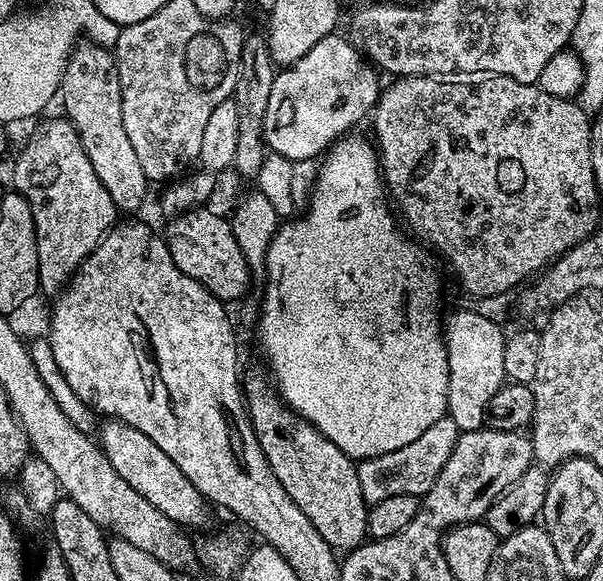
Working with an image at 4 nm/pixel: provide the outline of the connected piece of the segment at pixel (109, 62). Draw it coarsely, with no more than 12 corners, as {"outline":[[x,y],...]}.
{"outline":[[76,45],[59,94],[116,211],[149,183],[125,132],[114,53]]}

